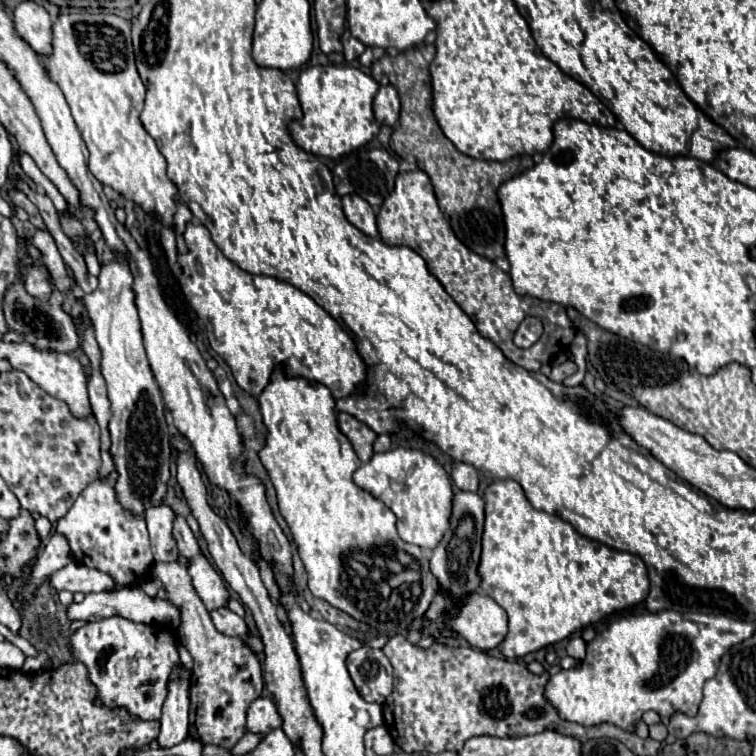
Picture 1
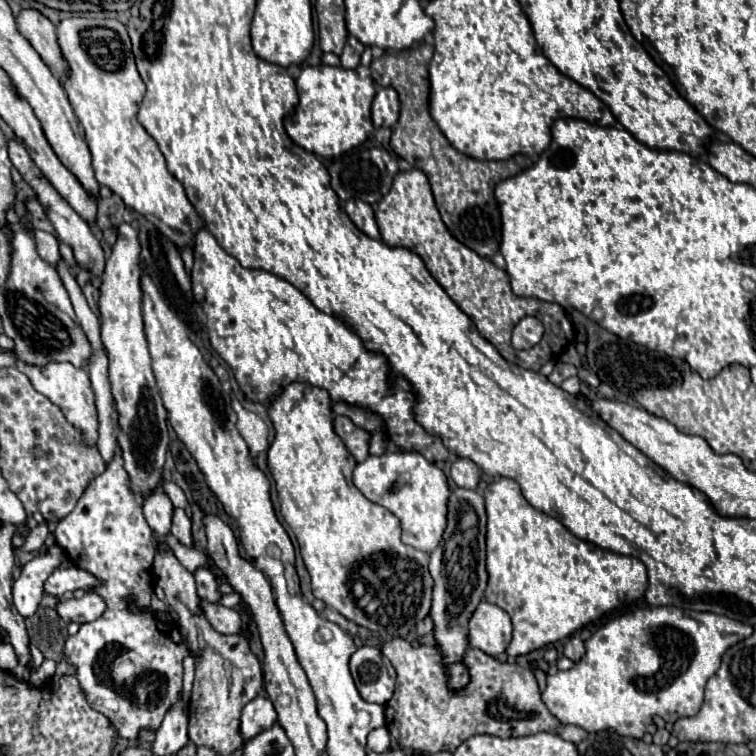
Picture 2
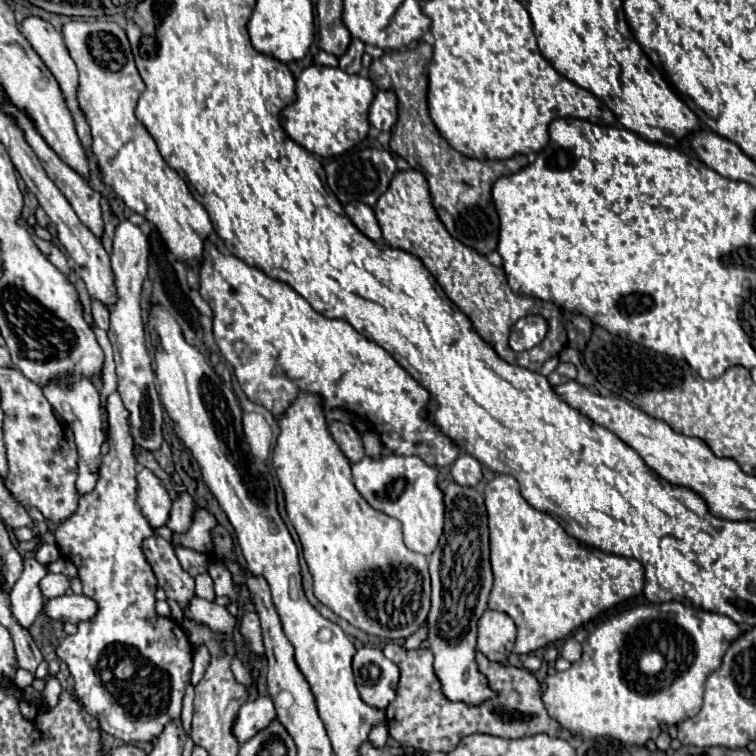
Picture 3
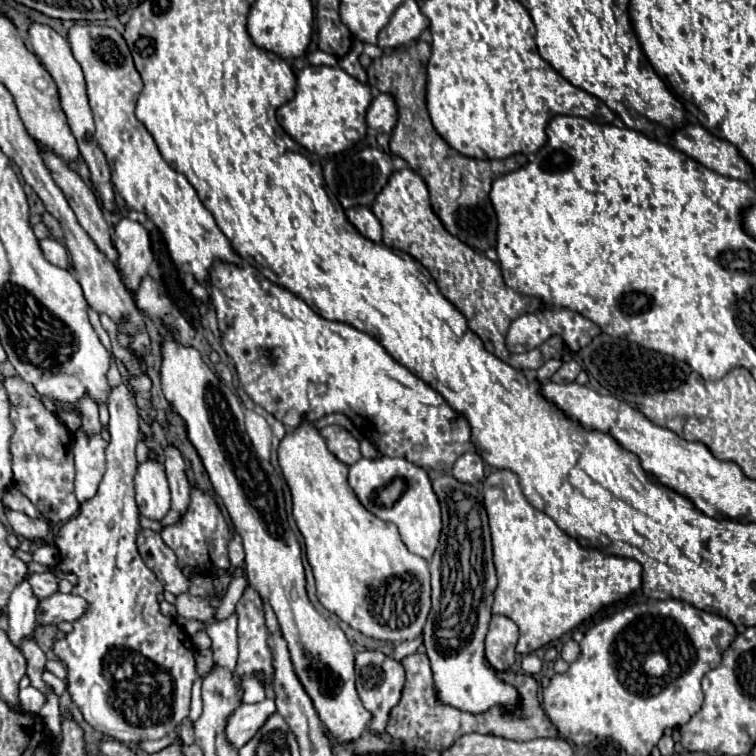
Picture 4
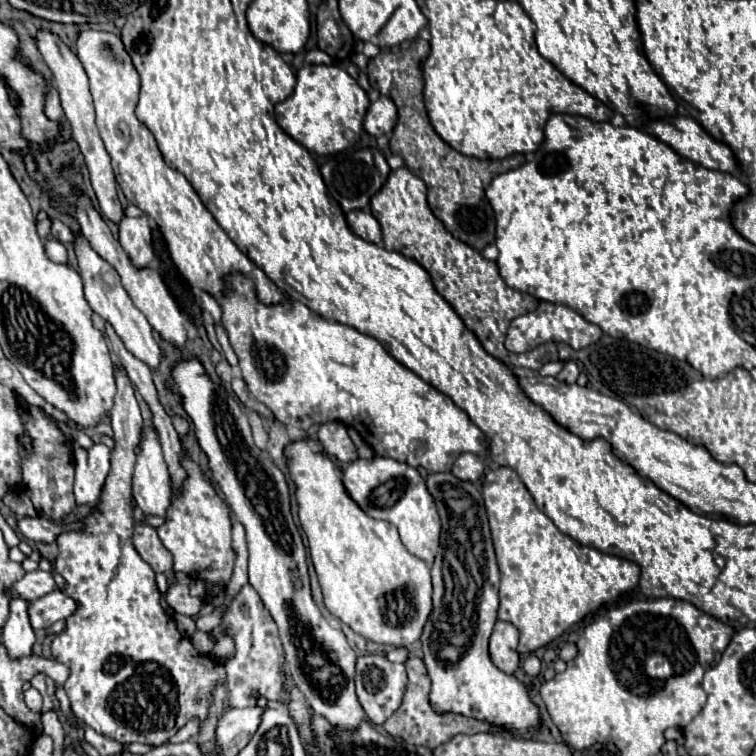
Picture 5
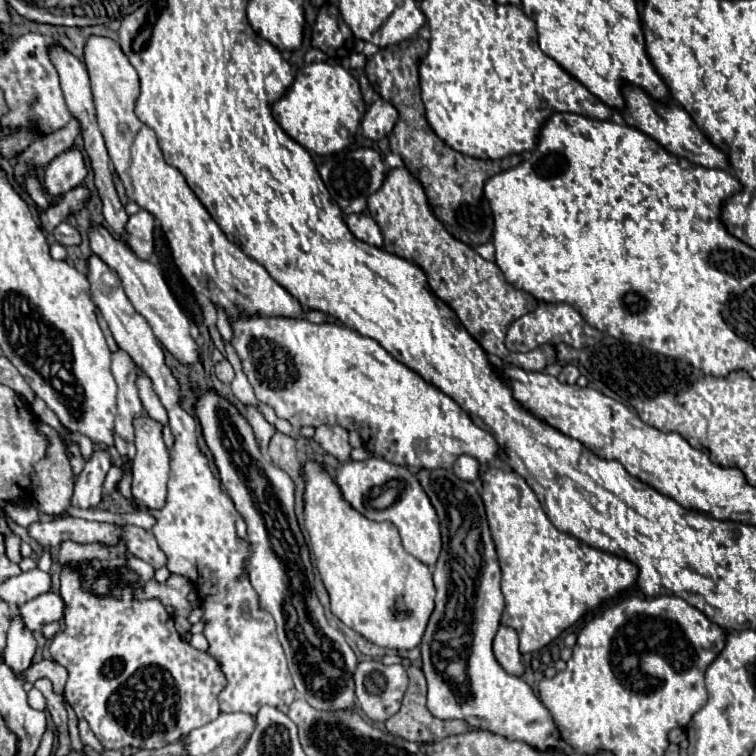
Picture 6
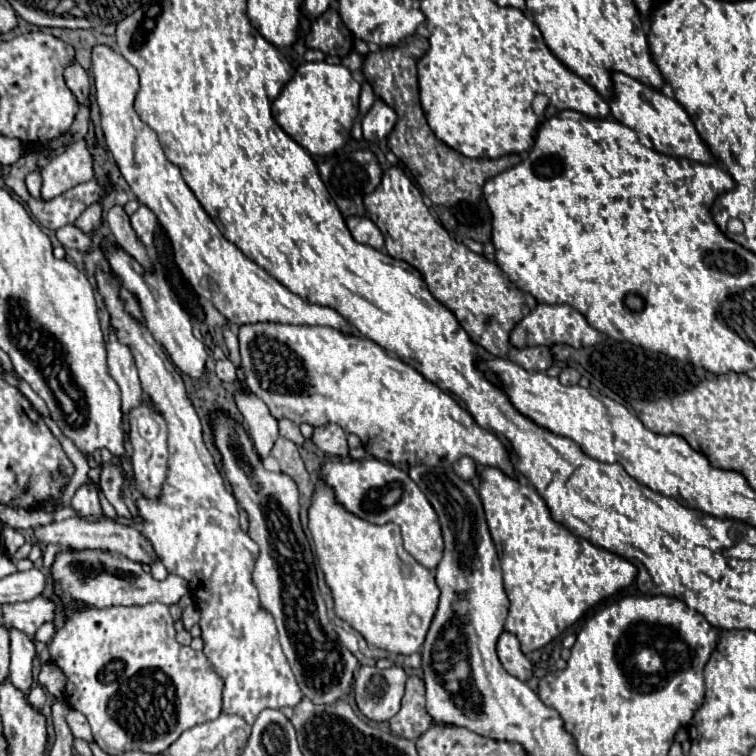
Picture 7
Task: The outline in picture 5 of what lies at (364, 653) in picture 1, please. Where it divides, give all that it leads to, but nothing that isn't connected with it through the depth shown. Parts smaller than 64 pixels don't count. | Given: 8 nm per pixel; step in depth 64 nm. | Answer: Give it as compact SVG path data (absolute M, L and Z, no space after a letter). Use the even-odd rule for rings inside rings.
M366 654L366 656L358 658L358 662L356 662L356 694L372 724L384 724L392 716L392 712L396 712L396 708L402 702L404 688L406 688L404 664L394 664L394 662L386 660L384 654Z

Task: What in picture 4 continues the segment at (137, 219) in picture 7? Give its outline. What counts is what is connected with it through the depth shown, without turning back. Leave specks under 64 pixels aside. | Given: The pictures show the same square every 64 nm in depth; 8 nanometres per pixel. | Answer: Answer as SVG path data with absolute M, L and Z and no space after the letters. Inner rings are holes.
M122 218L116 226L114 246L118 252L118 272L126 290L134 296L140 282L148 276L148 266L154 256L150 250L150 238L142 224Z

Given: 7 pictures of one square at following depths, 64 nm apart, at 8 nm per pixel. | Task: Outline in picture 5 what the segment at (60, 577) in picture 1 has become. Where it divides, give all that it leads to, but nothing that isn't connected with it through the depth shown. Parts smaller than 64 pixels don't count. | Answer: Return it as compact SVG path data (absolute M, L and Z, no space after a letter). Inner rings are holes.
M28 572L22 580L18 580L12 586L12 596L24 596L24 600L38 600L46 594L50 594L56 588L56 582L50 572Z

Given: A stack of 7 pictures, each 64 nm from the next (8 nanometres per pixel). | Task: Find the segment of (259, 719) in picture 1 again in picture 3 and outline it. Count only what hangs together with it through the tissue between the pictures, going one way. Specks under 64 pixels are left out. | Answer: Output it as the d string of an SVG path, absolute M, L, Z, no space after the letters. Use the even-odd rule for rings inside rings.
M258 696L252 702L246 702L236 718L234 724L234 736L238 738L240 744L250 740L256 732L264 730L272 720L276 718L274 704L268 696Z

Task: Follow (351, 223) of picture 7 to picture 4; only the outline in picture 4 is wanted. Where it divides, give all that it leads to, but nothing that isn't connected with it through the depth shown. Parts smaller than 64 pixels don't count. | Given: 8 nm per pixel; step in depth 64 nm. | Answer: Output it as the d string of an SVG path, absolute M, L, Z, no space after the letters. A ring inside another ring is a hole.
M352 206L346 210L348 220L356 226L356 230L366 236L372 242L382 242L382 228L378 218L374 216L374 212L366 206Z

